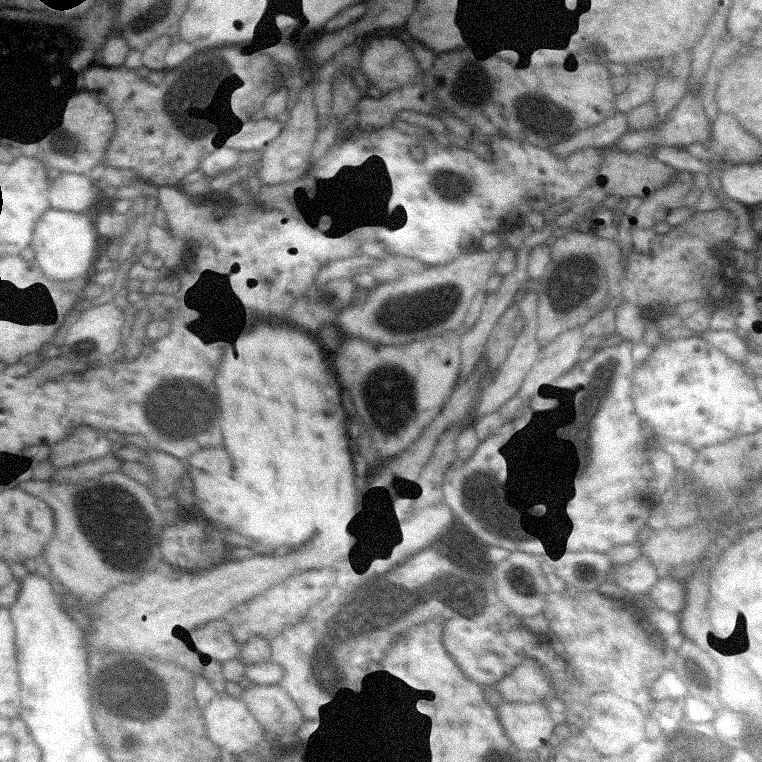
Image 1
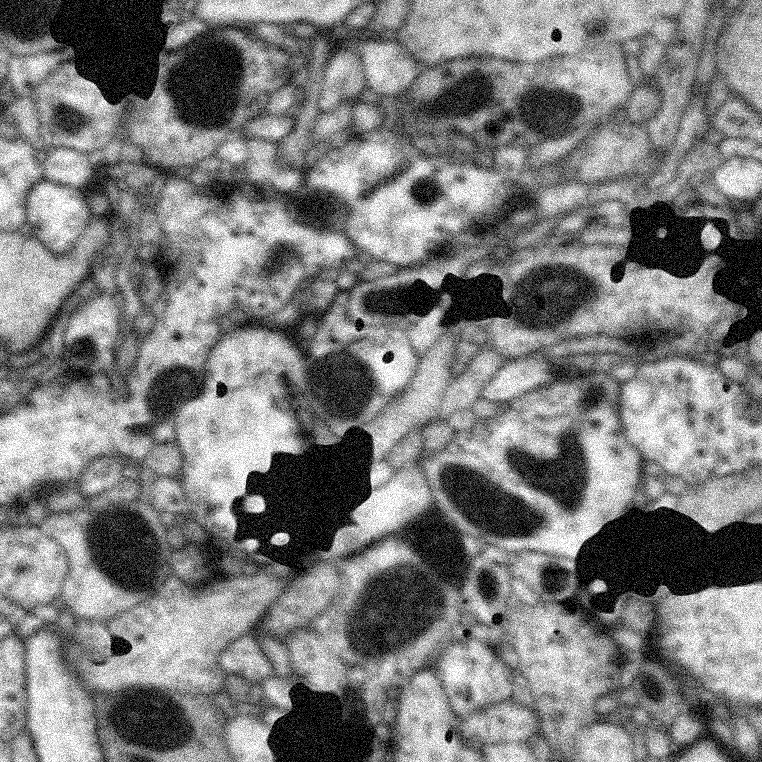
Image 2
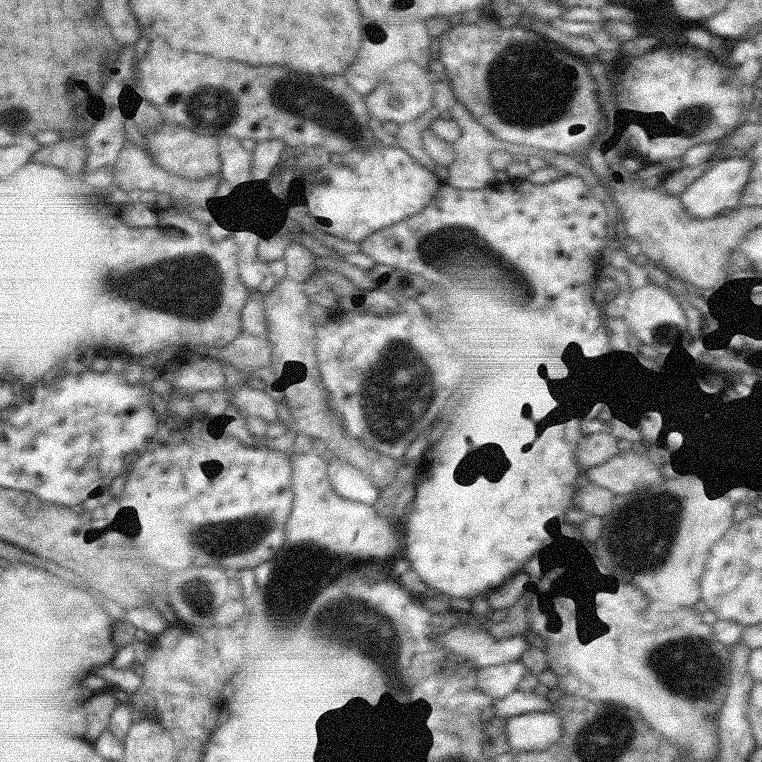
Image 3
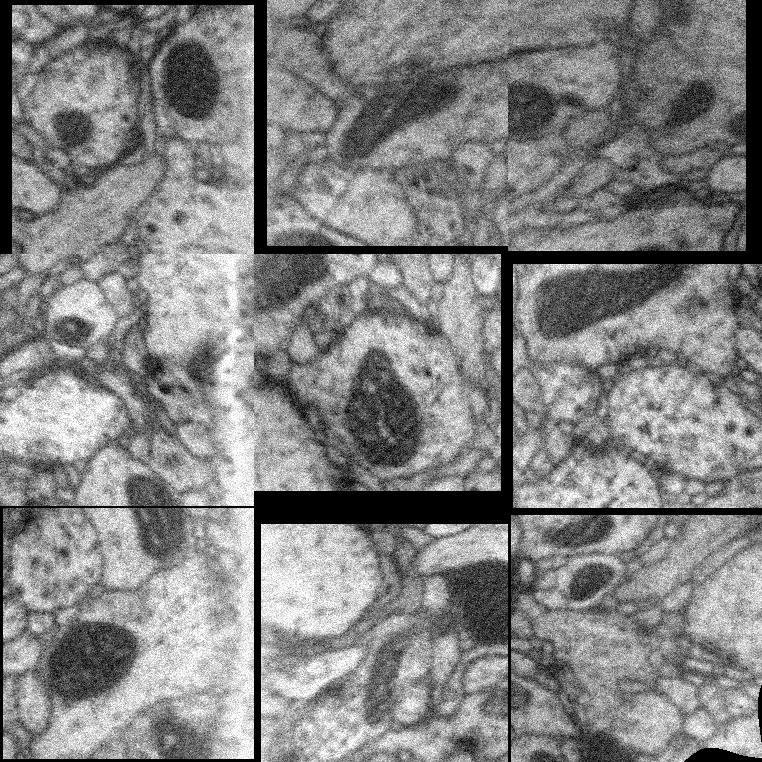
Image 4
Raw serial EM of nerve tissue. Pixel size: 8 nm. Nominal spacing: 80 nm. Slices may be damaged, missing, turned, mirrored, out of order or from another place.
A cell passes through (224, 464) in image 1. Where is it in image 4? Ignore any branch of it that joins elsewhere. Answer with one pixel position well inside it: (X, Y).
(195, 438)

